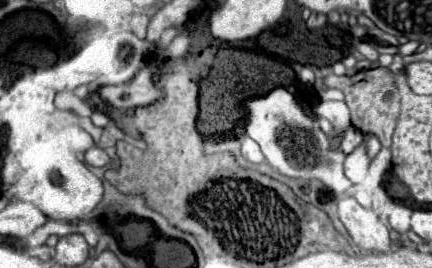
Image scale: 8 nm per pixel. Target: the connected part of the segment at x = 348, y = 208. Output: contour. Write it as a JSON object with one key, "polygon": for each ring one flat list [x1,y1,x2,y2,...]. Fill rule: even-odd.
{"polygon":[[353,198,339,202,339,218,359,248,369,252,387,252,391,248,389,234,379,234,379,216,367,208,361,208]]}

